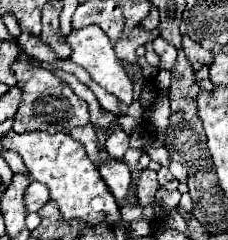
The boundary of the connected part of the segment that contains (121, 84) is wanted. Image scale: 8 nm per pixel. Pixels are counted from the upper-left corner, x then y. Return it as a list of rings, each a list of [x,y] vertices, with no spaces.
[[[86,26],[86,28],[80,28],[80,30],[72,30],[66,38],[72,54],[70,54],[70,60],[78,66],[82,66],[94,82],[98,82],[106,92],[114,94],[120,102],[124,104],[132,104],[132,80],[128,78],[128,74],[124,72],[124,68],[120,66],[120,60],[114,56],[114,46],[110,42],[110,38],[102,32],[100,26]]]

